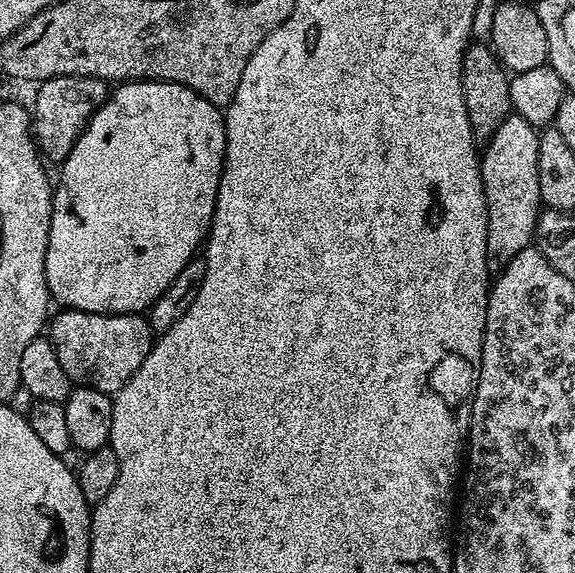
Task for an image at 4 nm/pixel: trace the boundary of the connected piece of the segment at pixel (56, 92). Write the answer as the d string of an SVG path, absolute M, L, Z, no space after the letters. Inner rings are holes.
M52 77L40 82L36 89L37 102L31 105L31 124L37 148L46 162L64 162L94 111L107 100L106 82L97 77Z

